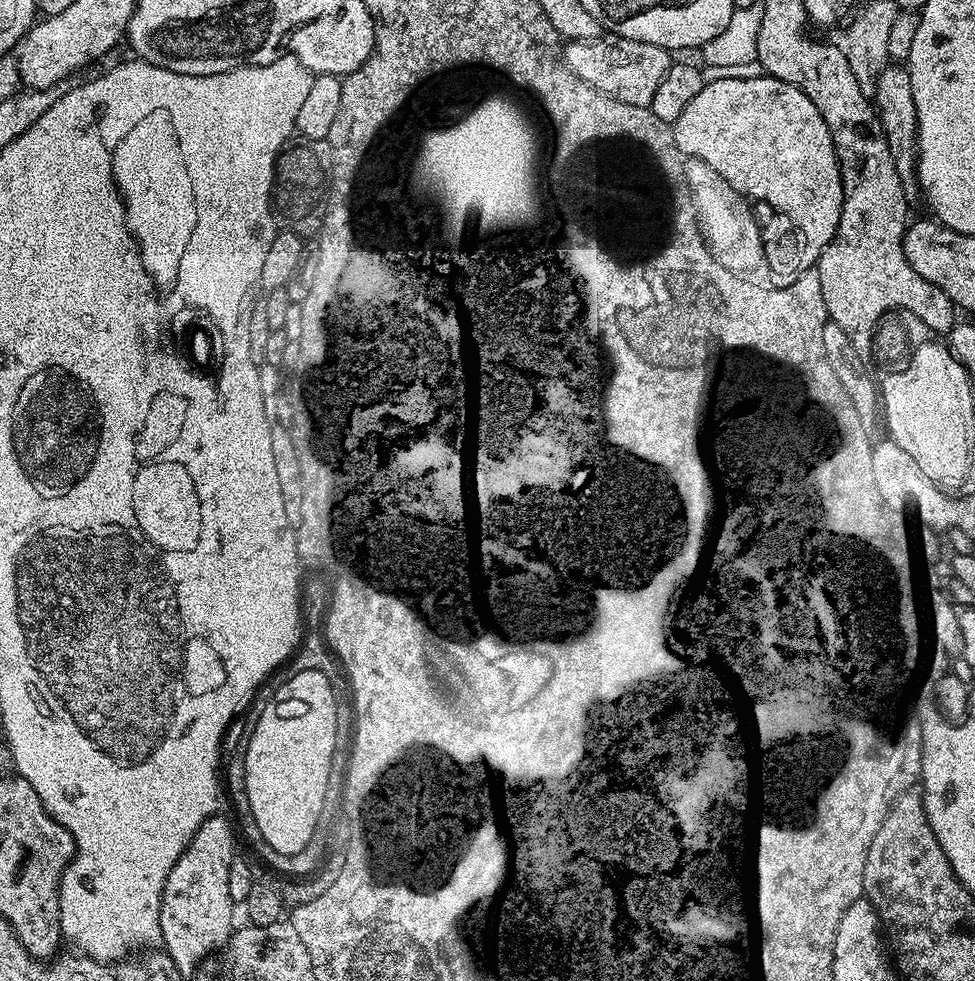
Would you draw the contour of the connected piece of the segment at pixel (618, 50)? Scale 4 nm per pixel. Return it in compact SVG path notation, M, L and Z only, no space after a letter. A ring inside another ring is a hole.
M601 34L596 40L573 40L565 43L563 48L562 63L576 77L582 78L582 82L595 88L597 92L603 92L605 97L639 108L651 105L658 85L662 78L666 78L674 63L673 53L669 49L611 34Z

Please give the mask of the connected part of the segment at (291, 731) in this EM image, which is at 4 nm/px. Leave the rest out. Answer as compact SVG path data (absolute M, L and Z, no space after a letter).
M304 669L302 674L297 674L296 680L292 680L292 684L288 684L288 688L284 688L284 692L280 692L280 696L276 696L276 700L272 700L272 704L268 704L268 712L264 712L264 720L260 720L260 728L256 728L255 738L250 737L246 745L244 789L248 795L247 811L249 813L252 812L252 820L256 823L255 831L278 854L296 854L298 850L302 850L307 842L310 841L315 823L318 821L318 814L321 813L322 808L325 806L320 800L320 796L324 796L324 776L328 776L328 757L334 747L332 694L328 689L326 674L317 674L315 670Z

